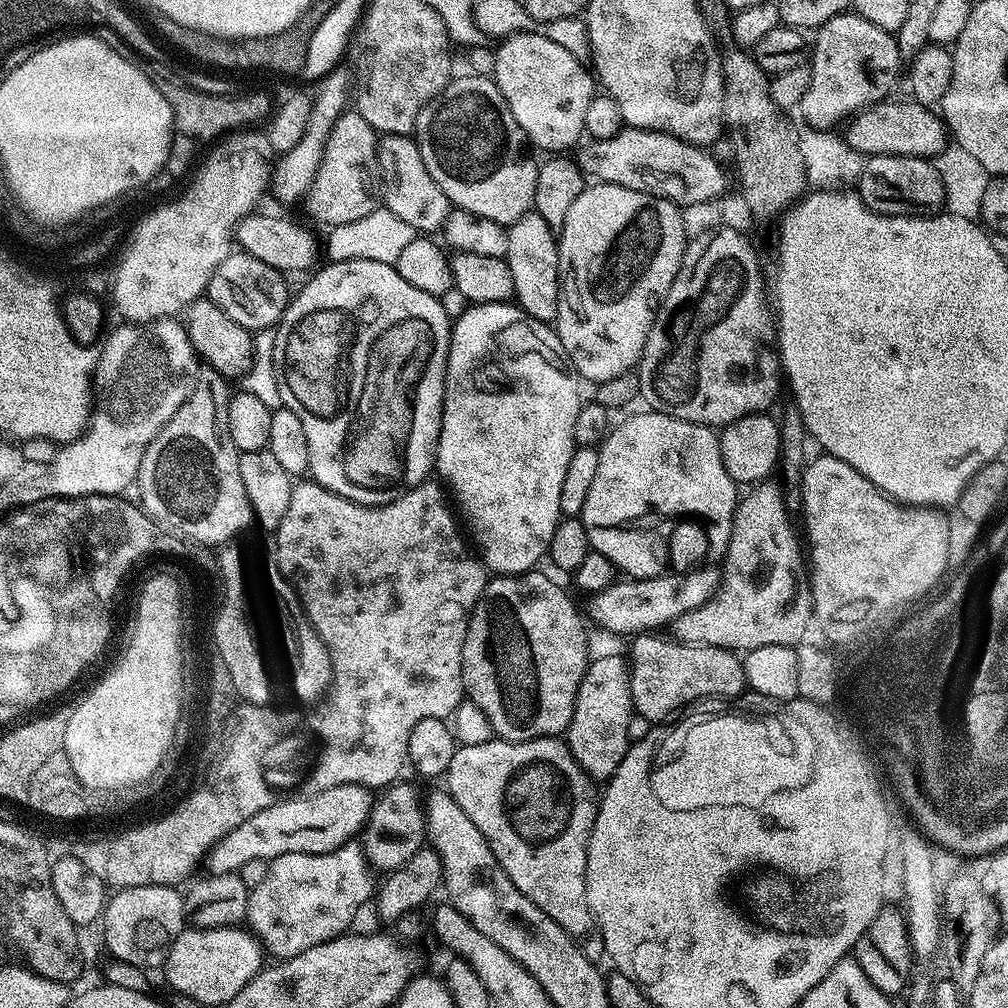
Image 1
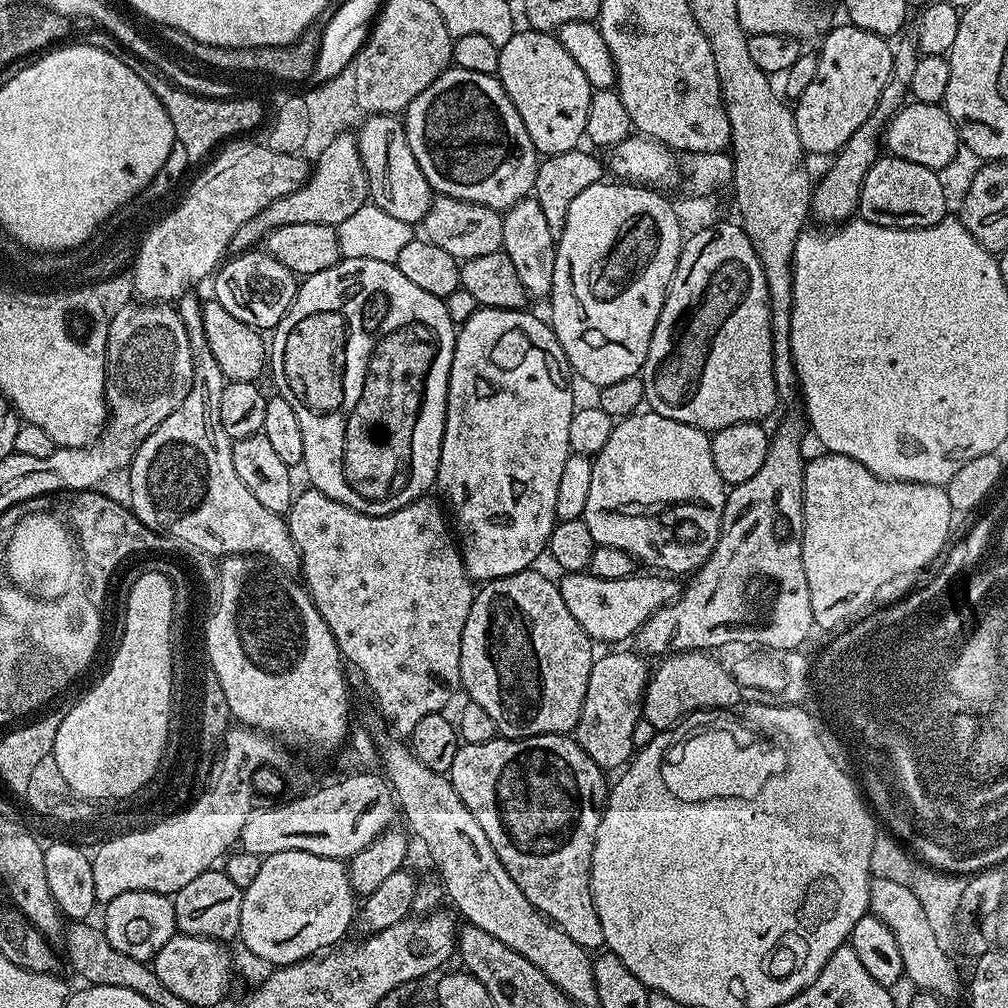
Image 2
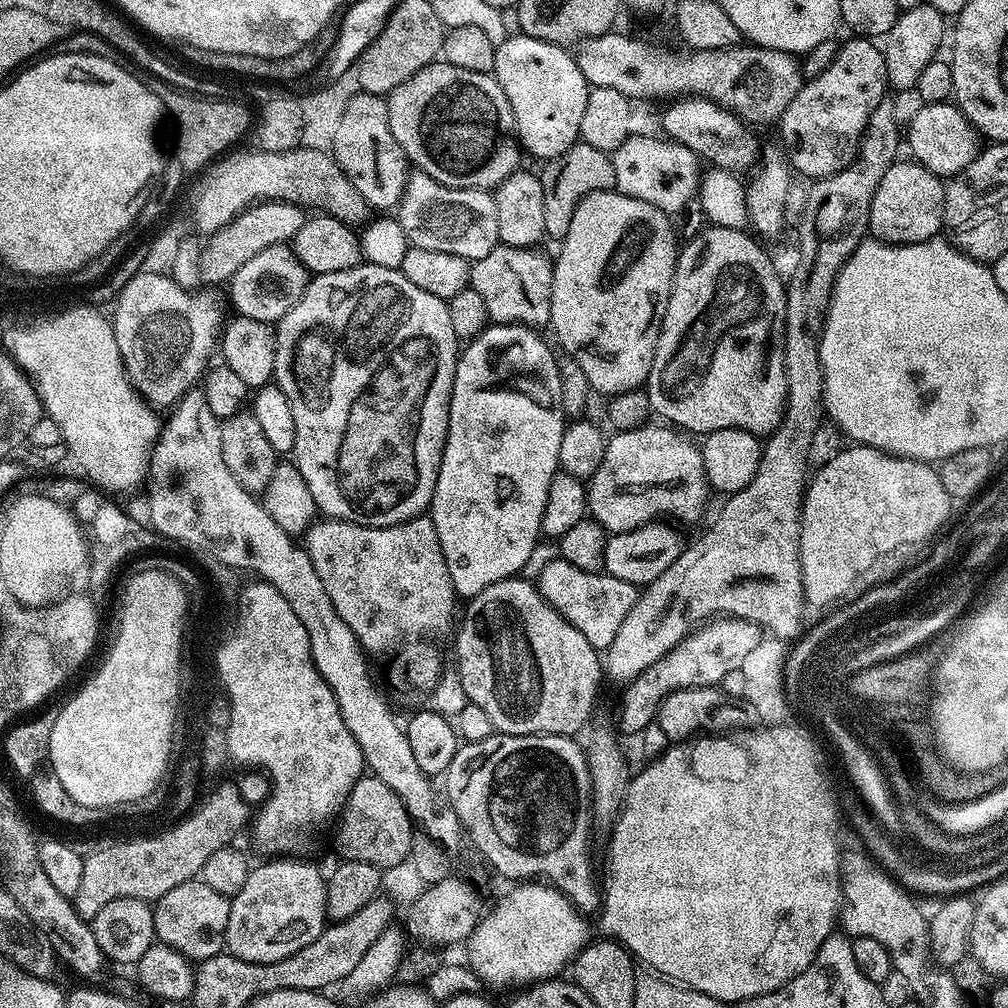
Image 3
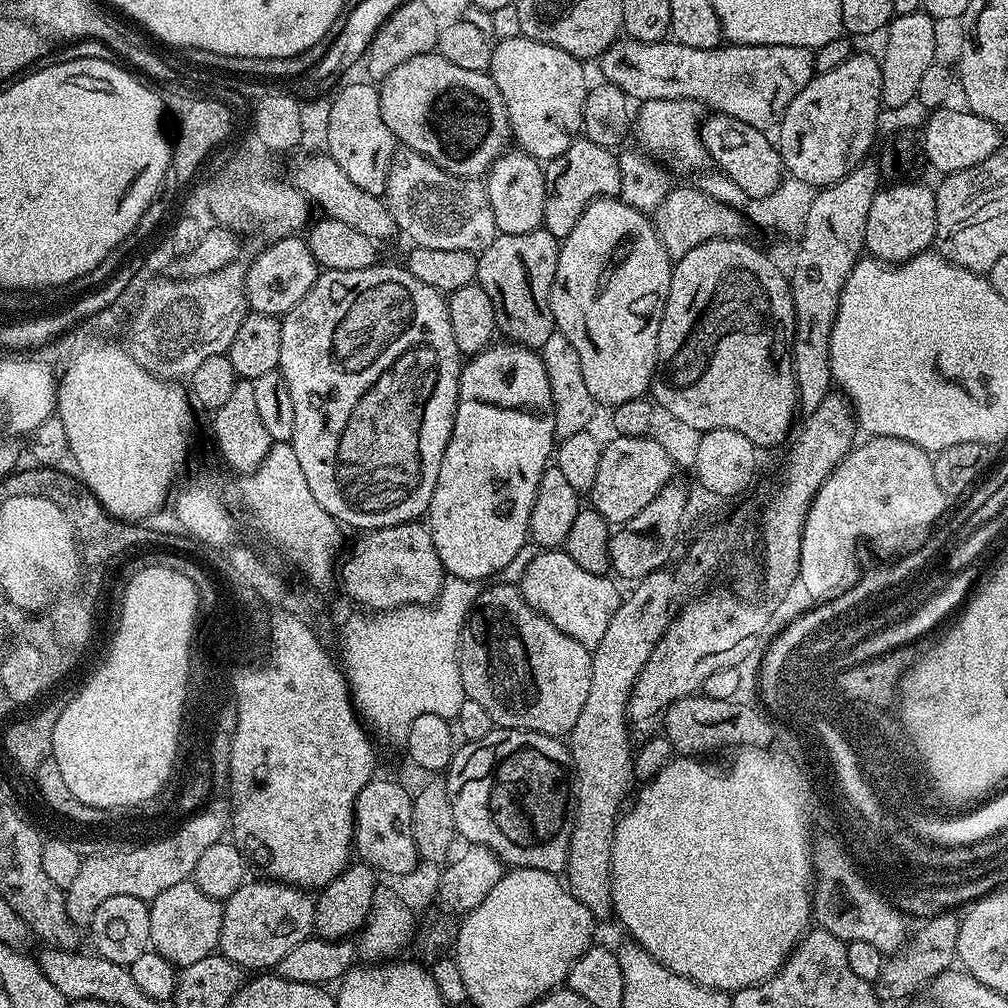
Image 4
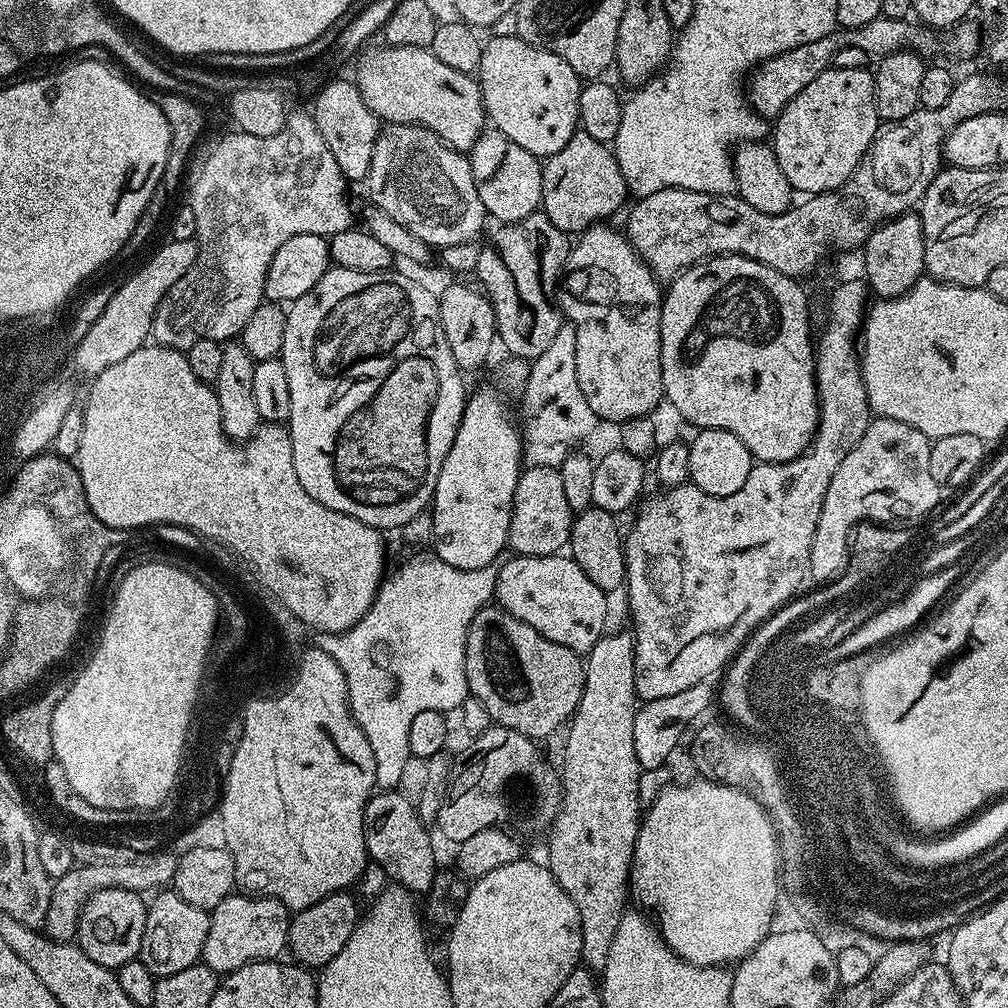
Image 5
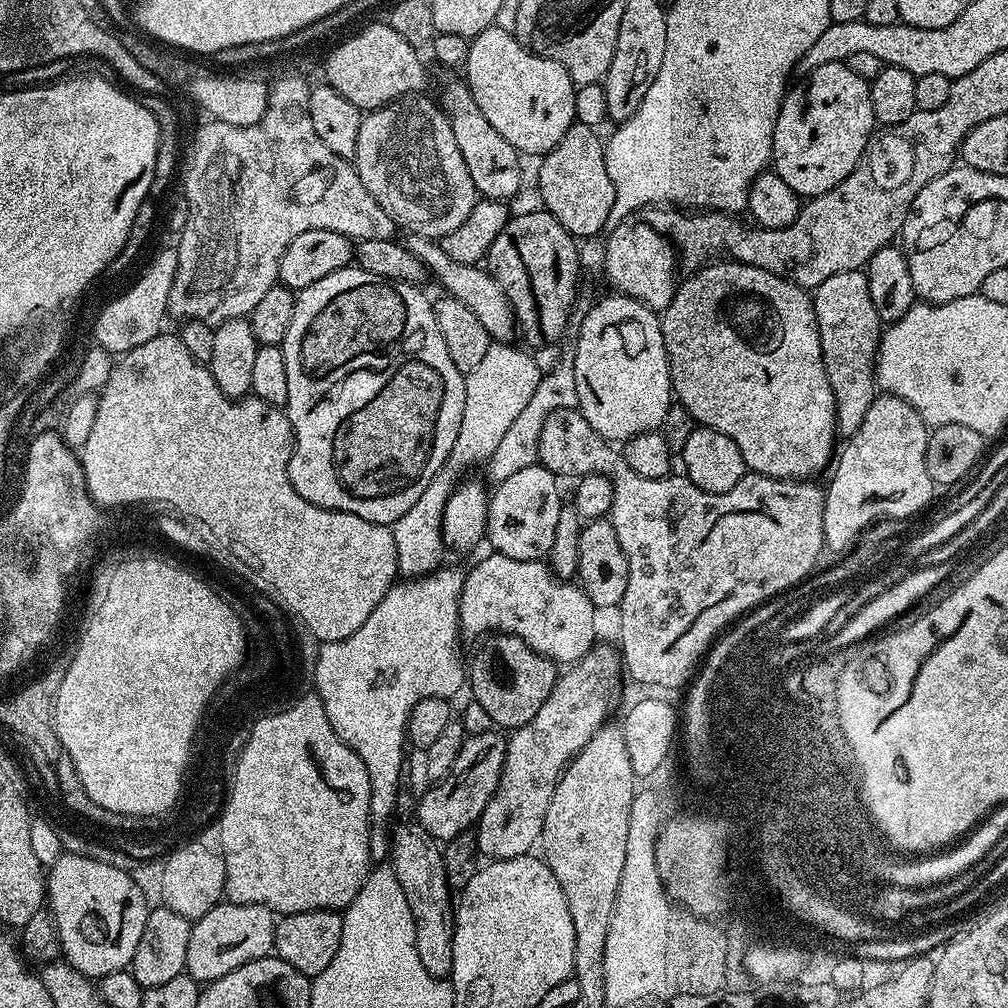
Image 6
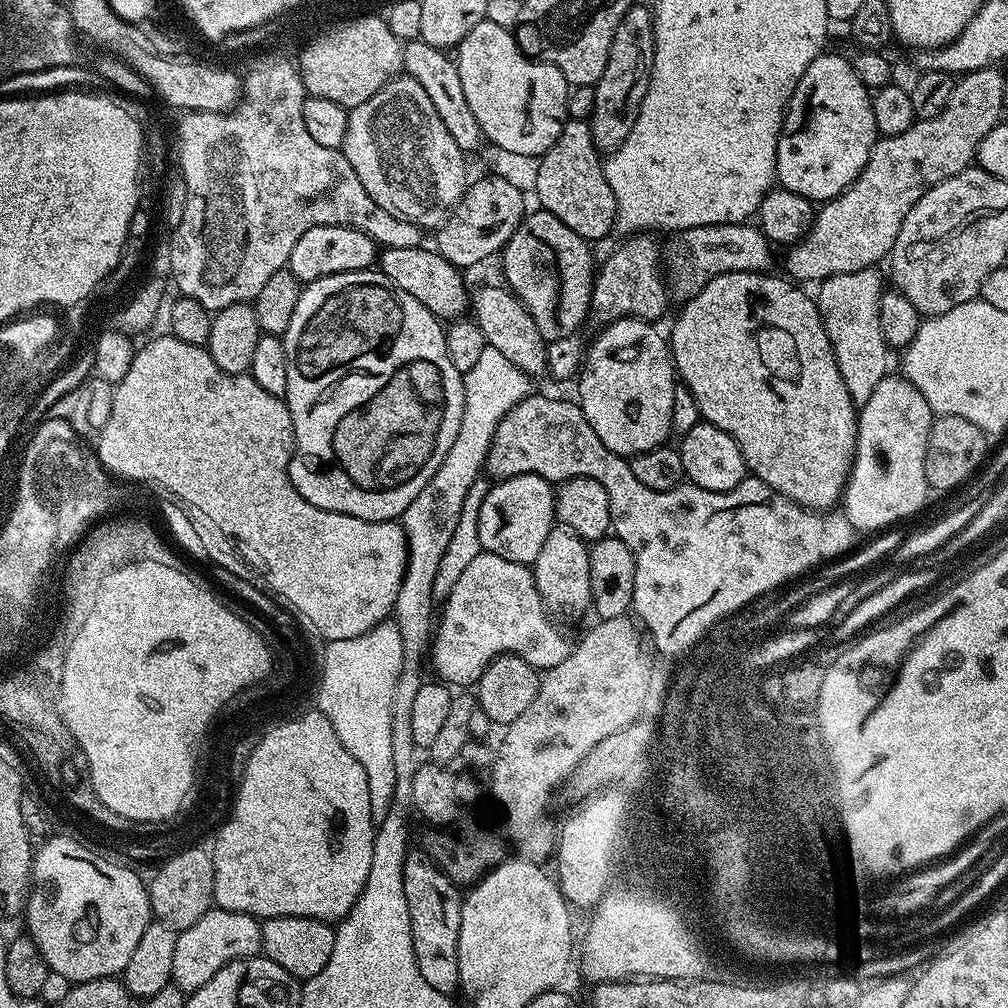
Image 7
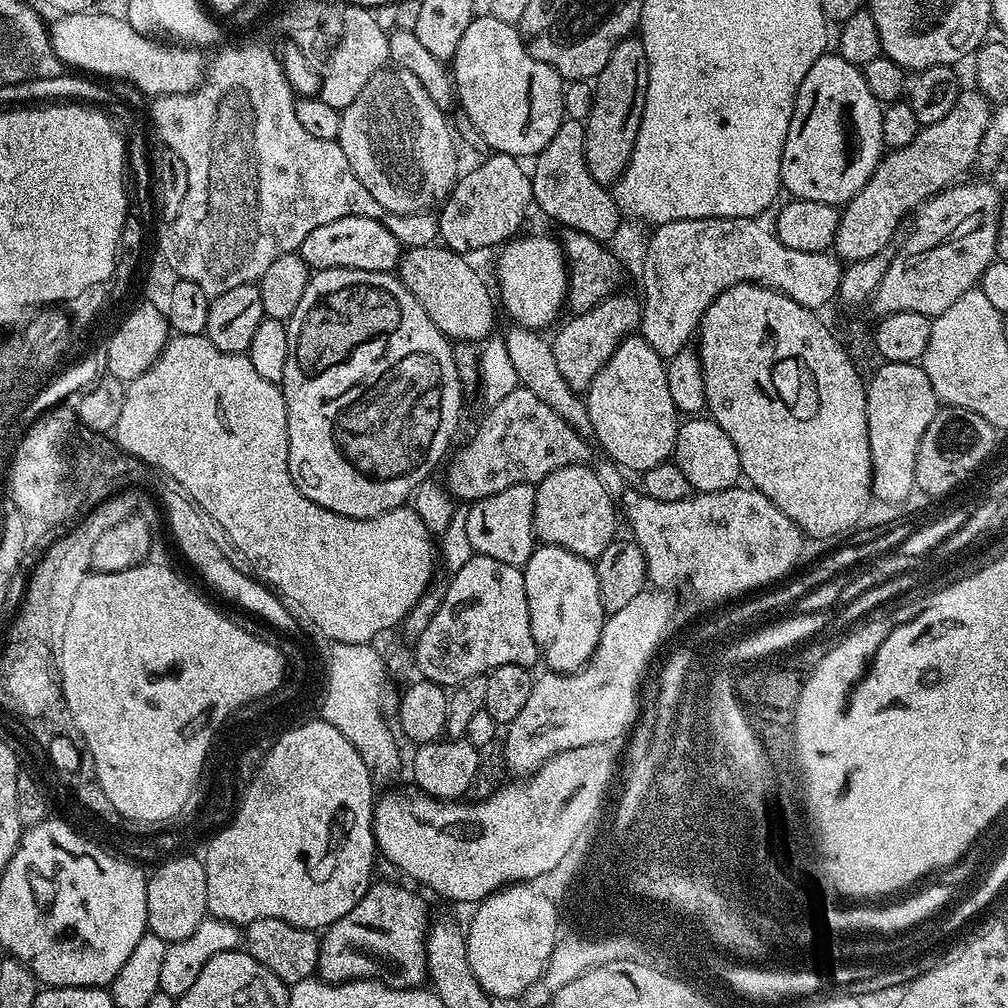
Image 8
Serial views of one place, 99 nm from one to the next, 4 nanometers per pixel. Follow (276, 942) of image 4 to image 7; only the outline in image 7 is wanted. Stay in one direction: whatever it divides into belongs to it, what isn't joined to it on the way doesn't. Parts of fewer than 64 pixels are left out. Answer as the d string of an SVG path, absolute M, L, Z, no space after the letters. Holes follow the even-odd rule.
M211 907L194 926L179 929L174 946L174 966L171 983L180 987L186 994L191 994L206 986L222 966L235 960L242 960L257 955L261 951L260 925L257 917L245 912L231 912L225 908Z

